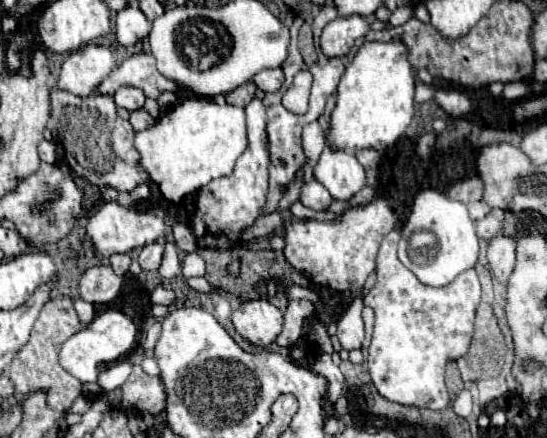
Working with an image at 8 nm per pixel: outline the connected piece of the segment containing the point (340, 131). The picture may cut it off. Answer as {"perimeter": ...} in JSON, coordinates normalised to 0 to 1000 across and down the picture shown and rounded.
{"perimeter":[[[735,94],[665,98],[636,144],[614,208],[614,244],[603,258],[596,317],[618,345],[647,354],[658,340],[702,349],[746,295],[757,267],[757,176],[746,107]]]}

